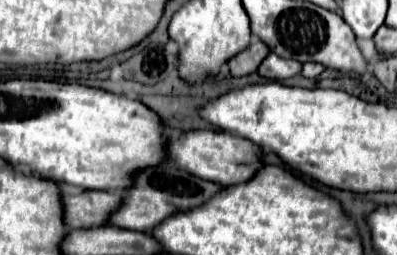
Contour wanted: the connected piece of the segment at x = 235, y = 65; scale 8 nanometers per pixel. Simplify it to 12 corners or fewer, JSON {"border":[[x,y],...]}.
{"border":[[265,43],[249,45],[229,61],[233,77],[255,73],[269,55]]}

